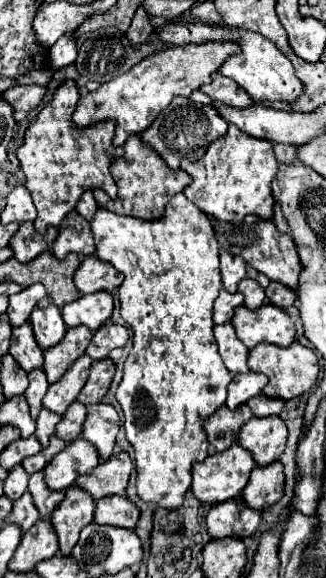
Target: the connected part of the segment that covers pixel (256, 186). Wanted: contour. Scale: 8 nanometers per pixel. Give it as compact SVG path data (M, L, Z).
M230 124L228 134L222 140L216 140L206 150L206 154L196 164L193 163L195 162L186 158L180 163L180 169L192 176L192 184L184 190L184 194L204 214L212 216L218 222L242 222L246 214L254 214L262 220L272 218L274 198L270 182L276 176L278 162L268 140L252 138L250 134L240 132Z

